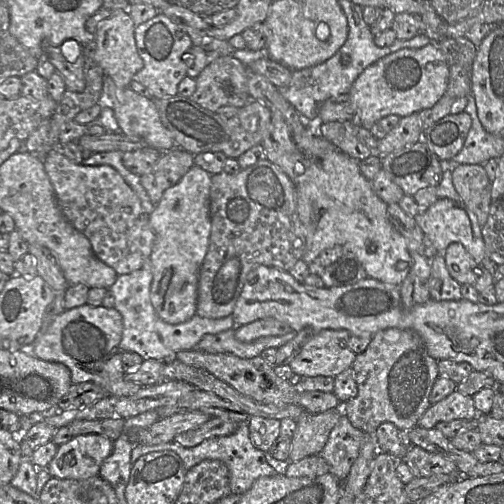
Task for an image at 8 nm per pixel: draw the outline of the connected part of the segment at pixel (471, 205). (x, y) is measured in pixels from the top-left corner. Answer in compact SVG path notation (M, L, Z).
M460 164L451 167L452 182L462 202L477 216L480 227L489 215L491 181L480 164Z

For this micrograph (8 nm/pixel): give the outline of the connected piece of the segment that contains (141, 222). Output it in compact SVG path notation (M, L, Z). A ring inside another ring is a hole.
M51 150L43 162L60 209L67 220L88 238L95 255L118 275L141 269L151 256L154 232L150 215L121 174L110 165L75 164L56 150Z

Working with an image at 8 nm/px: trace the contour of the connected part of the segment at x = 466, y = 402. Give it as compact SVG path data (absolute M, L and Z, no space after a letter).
M456 389L441 401L430 405L418 421L418 426L432 429L439 422L452 420L472 420L479 415L472 396Z

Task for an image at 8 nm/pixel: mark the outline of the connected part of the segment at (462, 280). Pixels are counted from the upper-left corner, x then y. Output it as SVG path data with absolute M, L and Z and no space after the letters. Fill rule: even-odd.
M451 243L443 252L447 270L459 284L474 285L479 277L478 265L461 243Z

